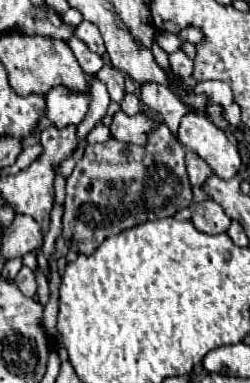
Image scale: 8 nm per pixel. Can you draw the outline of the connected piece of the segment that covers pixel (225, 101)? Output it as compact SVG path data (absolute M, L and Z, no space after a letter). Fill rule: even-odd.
M202 81L194 87L194 93L204 93L210 97L212 103L220 103L224 107L228 107L234 101L232 89L224 81Z

